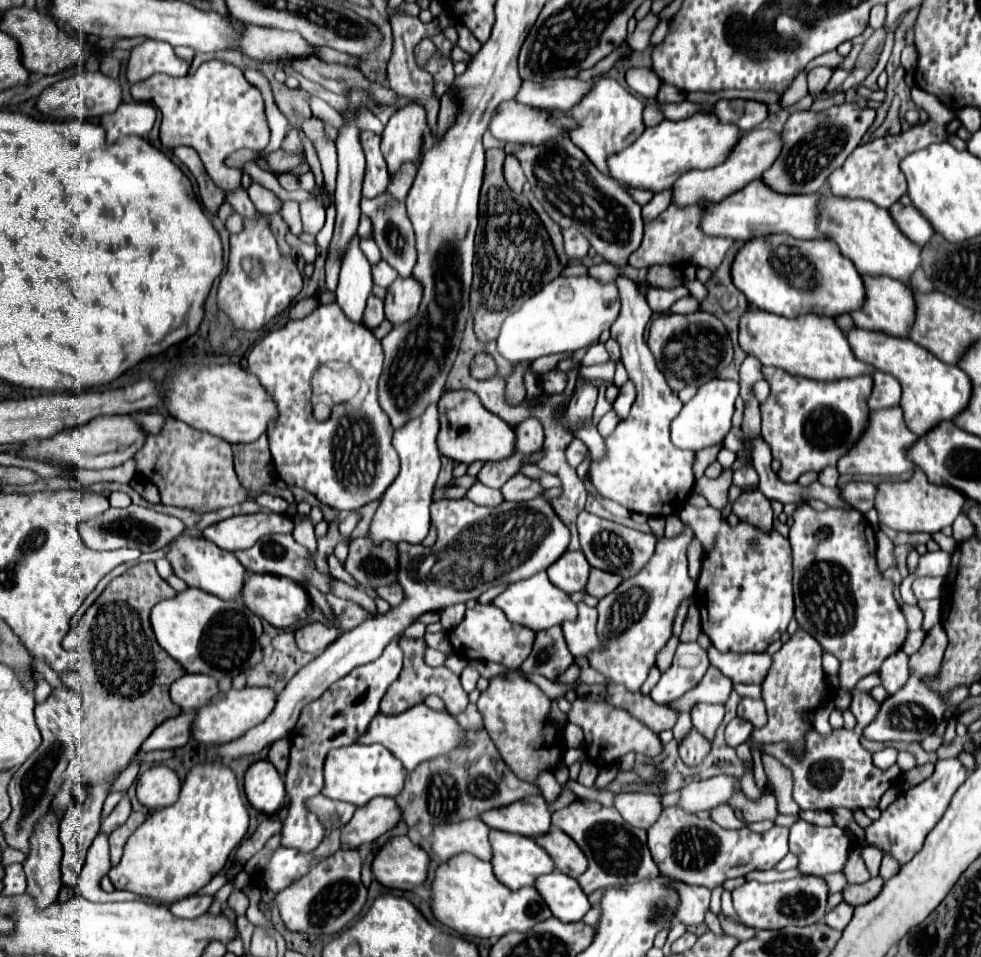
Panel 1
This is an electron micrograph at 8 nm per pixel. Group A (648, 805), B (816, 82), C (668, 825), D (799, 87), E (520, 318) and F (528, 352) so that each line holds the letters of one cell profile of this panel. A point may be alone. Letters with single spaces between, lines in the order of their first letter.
A
B
C
D
E F

